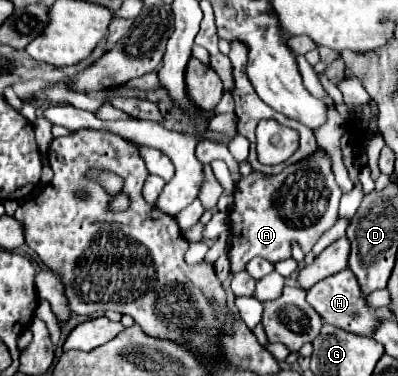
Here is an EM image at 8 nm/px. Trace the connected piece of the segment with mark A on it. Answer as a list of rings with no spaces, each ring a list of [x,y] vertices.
[[[322,148],[294,166],[286,166],[276,176],[262,174],[258,170],[242,176],[236,184],[234,204],[228,216],[230,234],[234,236],[228,252],[232,272],[244,270],[248,260],[254,256],[262,256],[272,264],[286,260],[292,254],[294,244],[298,244],[304,252],[312,250],[318,238],[338,220],[340,196],[342,190],[334,180],[330,156]]]

